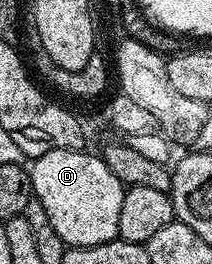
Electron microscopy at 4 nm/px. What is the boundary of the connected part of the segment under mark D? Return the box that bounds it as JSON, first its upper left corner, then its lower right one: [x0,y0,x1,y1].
[29,147,124,248]

